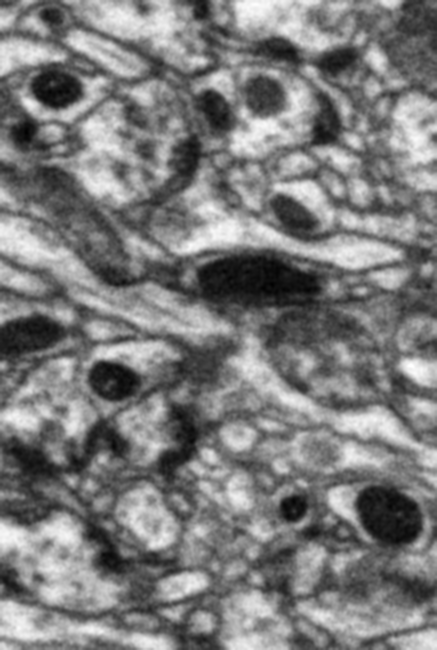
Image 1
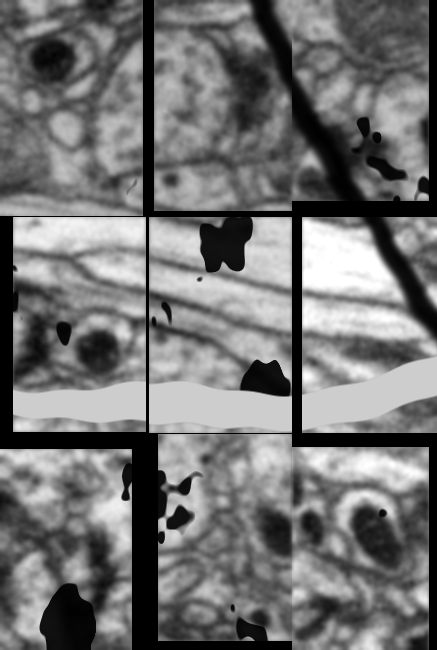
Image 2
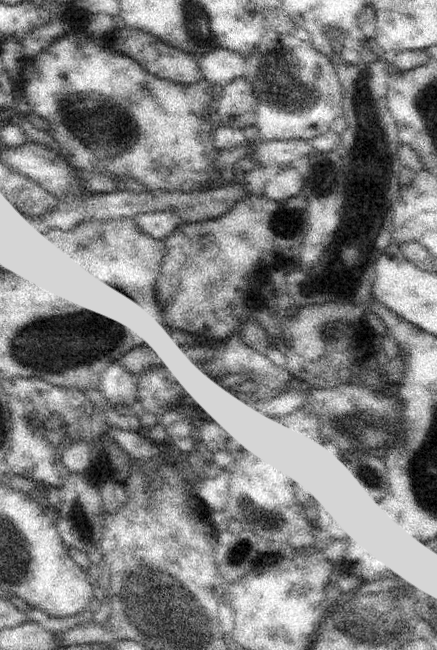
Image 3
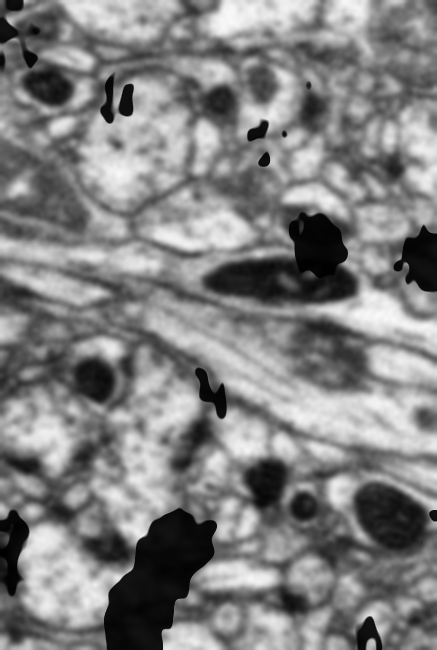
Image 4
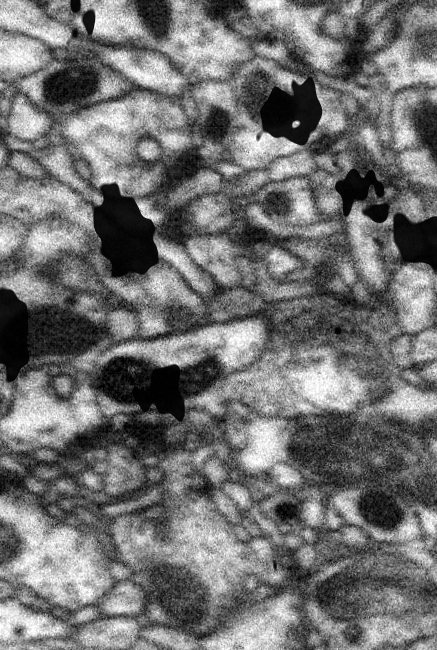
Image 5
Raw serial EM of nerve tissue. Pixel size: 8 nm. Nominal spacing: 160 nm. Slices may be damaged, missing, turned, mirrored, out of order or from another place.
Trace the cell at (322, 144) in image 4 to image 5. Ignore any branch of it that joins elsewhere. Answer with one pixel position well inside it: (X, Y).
(301, 164)

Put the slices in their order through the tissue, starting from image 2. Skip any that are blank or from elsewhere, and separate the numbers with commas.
2, 4, 1, 5, 3

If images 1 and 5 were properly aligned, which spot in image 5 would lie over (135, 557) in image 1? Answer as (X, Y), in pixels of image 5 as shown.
(135, 557)

